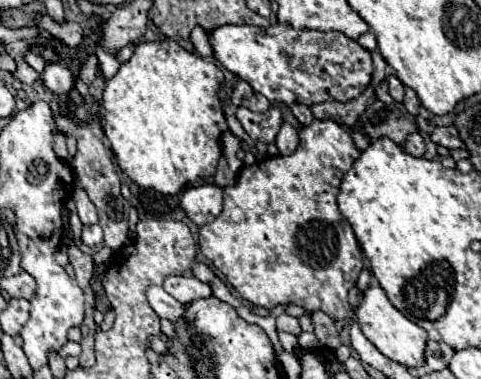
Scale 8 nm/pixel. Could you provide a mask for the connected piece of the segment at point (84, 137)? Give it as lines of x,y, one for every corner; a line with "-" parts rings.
59,116
57,122
59,130
67,136
75,136
77,138
77,154
73,158
73,170
75,170
75,178
77,182
85,188
85,192
89,194
91,202
97,206
99,212
99,224
105,232
105,246
109,246
111,250
119,250
123,244
127,244
129,240
129,226
127,226
127,216
129,216
129,208
131,204
125,202
125,198
119,192
119,170
113,164
113,158
109,156
109,150
105,152
105,142
103,142
103,130
99,126
99,122
85,122
85,126
75,126
73,120

